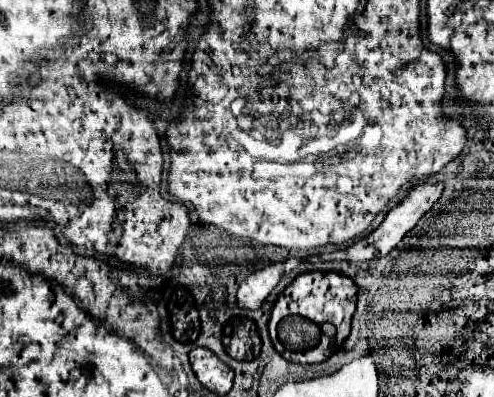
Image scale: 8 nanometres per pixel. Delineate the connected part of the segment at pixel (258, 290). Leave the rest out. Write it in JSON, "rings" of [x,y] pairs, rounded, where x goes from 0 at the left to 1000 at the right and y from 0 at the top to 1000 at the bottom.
{"rings":[[[599,652],[547,662],[534,678],[506,688],[486,713],[486,728],[482,728],[482,768],[486,773],[498,773],[498,778],[522,778],[534,763],[534,753],[551,738],[551,728],[563,718],[563,708],[575,693],[575,683],[583,683],[583,678],[595,673],[595,657]]]}

